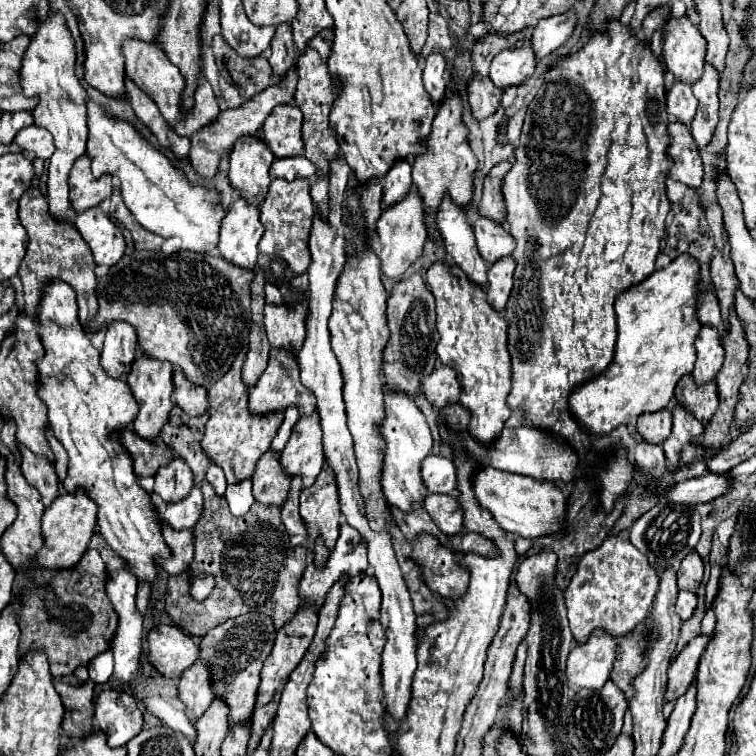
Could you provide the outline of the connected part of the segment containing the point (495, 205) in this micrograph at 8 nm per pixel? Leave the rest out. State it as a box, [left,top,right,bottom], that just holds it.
[479,161,511,225]

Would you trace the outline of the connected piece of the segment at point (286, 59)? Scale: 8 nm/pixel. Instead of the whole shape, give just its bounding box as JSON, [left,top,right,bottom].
[269,23,295,77]

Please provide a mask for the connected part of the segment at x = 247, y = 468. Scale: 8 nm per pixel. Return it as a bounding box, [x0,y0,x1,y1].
[201,363,283,483]

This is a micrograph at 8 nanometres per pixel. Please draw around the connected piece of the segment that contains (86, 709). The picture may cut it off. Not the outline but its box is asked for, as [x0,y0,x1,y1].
[53,679,95,741]

